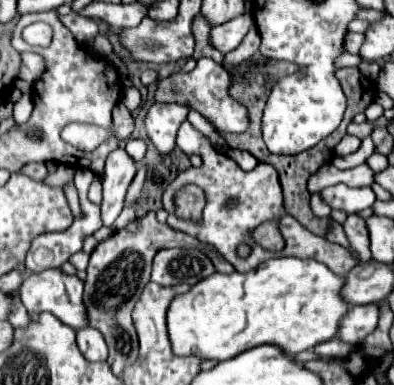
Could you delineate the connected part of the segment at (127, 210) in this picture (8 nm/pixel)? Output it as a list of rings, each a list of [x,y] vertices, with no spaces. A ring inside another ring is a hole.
[[[124,207],[124,209],[122,209],[122,213],[120,213],[120,217],[114,221],[114,227],[112,227],[112,229],[116,231],[116,229],[120,229],[120,227],[126,227],[132,219],[136,219],[134,211],[136,211],[134,207]]]

